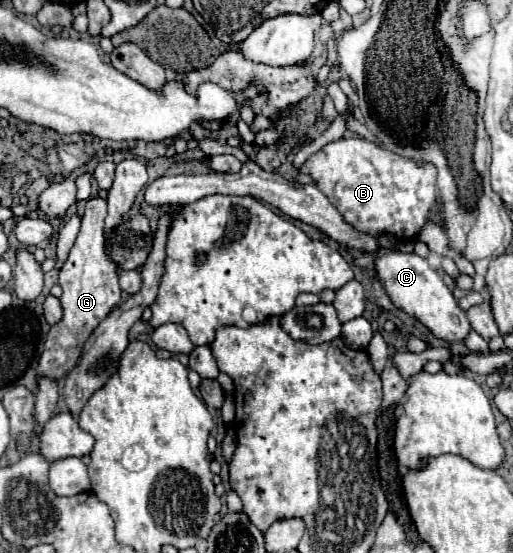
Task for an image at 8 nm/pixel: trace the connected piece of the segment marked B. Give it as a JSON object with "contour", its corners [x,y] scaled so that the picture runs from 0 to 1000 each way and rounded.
{"contour":[[[704,248],[637,259],[591,295],[587,309],[618,327],[618,338],[665,378],[680,407],[735,425],[766,421],[778,432],[805,432],[836,400],[836,382],[852,363],[844,298],[813,298]]]}

